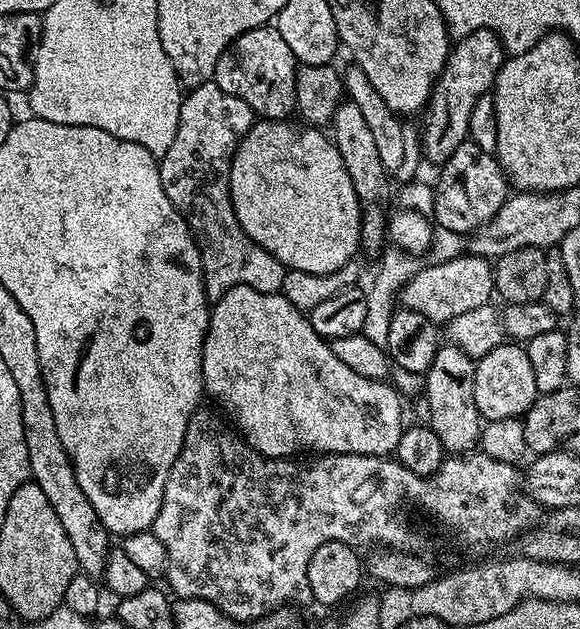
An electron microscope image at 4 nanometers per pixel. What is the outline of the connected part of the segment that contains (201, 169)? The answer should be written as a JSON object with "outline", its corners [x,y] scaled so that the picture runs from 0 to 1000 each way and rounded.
{"outline":[[[371,127],[352,129],[347,135],[333,135],[316,149],[310,162],[310,188],[307,189],[307,208],[300,215],[300,227],[293,227],[293,240],[286,240],[283,250],[274,251],[276,283],[279,297],[300,323],[300,329],[317,345],[317,351],[328,361],[331,378],[348,412],[348,431],[352,432],[352,461],[360,480],[371,482],[412,453],[431,456],[438,463],[453,466],[481,466],[490,456],[490,437],[493,423],[481,415],[466,399],[459,399],[410,355],[410,342],[403,342],[403,323],[397,310],[397,272],[400,254],[414,223],[434,207],[438,181],[434,172],[417,157],[383,145]]]}

